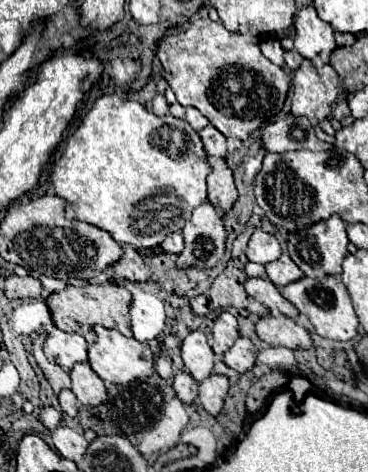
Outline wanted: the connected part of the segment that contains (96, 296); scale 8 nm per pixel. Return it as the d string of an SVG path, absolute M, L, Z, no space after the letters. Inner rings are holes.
M105 283L105 285L85 285L85 287L73 287L67 285L65 289L51 293L47 299L47 307L51 311L51 317L55 325L61 331L77 333L85 337L87 345L95 343L95 325L103 325L107 329L119 329L125 337L131 335L131 321L129 321L129 305L131 305L131 293L117 285L117 283Z

